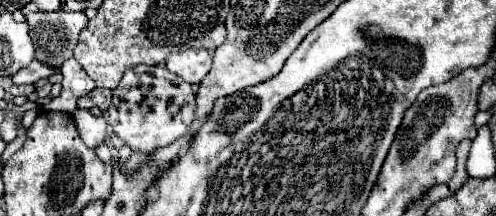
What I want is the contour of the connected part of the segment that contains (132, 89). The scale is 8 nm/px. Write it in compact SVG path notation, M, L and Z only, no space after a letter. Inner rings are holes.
M137 65L129 69L121 79L121 85L113 91L109 107L109 125L117 137L131 147L131 151L153 153L181 139L195 119L195 95L191 85L165 69L165 65Z

